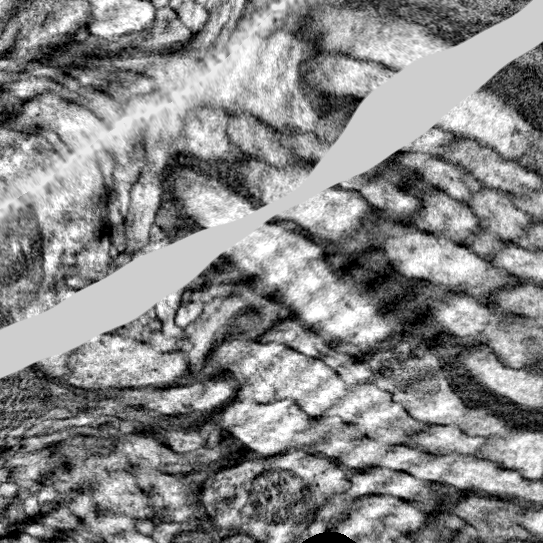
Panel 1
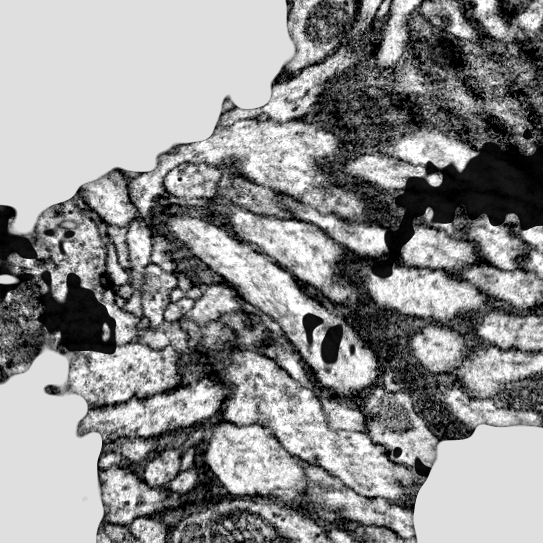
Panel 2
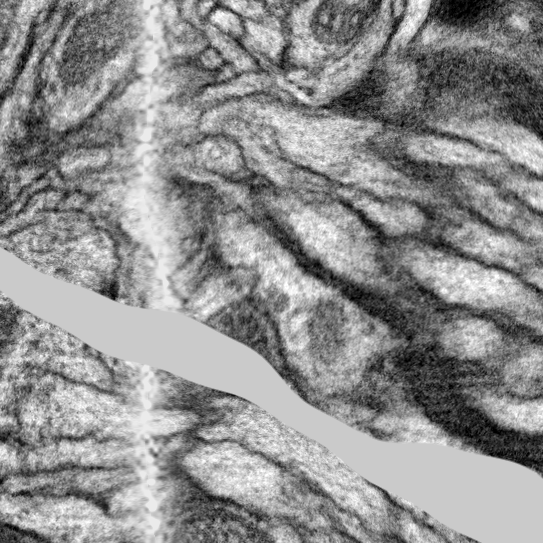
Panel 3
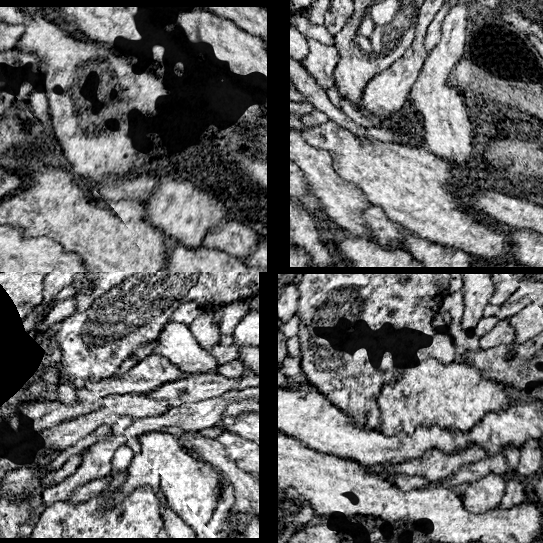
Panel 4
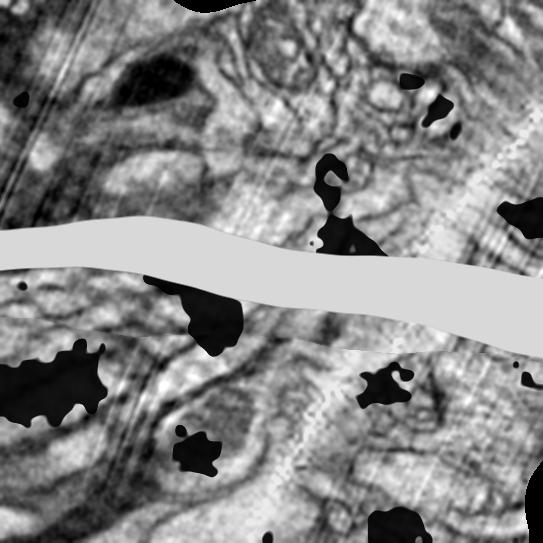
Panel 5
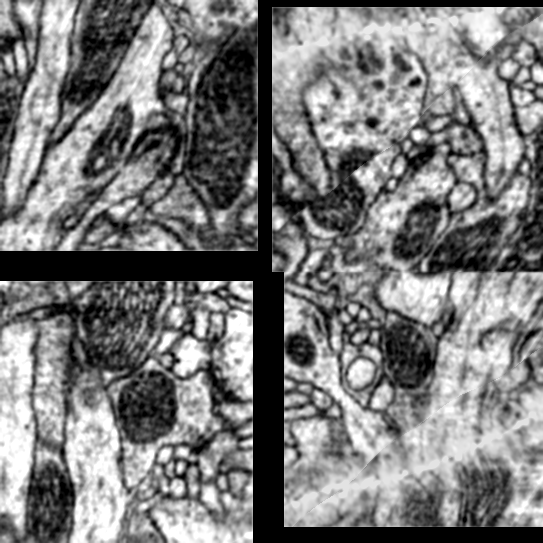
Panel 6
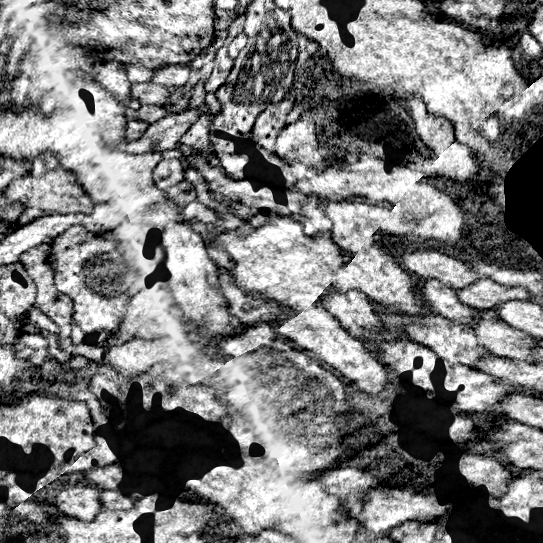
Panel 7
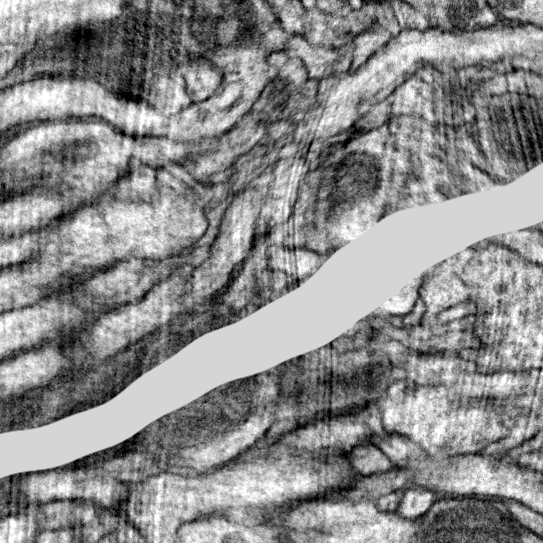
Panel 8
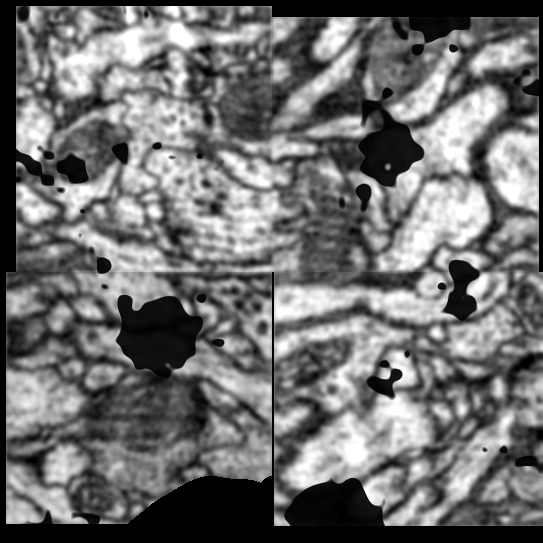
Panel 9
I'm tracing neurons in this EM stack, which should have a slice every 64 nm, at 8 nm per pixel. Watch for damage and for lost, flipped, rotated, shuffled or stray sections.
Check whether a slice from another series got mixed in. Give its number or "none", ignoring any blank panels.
6

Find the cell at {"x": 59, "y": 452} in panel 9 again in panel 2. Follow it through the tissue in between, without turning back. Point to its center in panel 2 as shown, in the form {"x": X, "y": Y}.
{"x": 153, "y": 534}

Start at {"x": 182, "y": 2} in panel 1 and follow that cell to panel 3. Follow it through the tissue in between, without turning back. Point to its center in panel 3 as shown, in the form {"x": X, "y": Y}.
{"x": 233, "y": 53}

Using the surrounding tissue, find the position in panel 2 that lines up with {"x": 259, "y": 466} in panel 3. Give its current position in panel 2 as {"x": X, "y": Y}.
{"x": 282, "y": 461}

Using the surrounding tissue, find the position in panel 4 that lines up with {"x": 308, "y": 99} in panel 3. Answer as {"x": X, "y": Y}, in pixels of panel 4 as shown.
{"x": 358, "y": 117}

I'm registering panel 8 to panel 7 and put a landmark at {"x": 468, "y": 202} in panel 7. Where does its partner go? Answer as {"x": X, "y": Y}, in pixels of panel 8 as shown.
{"x": 5, "y": 135}

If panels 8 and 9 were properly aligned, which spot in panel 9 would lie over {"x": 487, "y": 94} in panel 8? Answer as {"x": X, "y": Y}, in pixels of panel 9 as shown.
{"x": 234, "y": 75}

